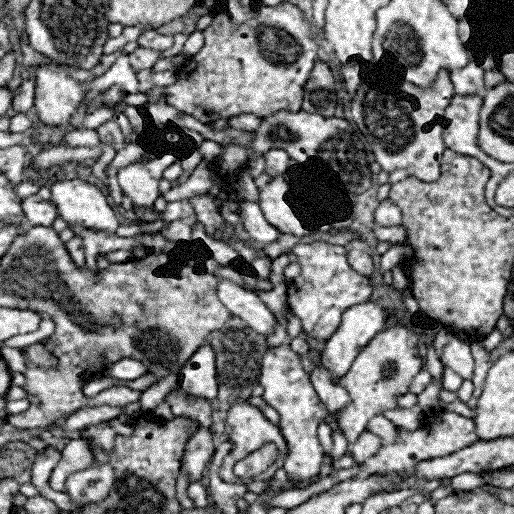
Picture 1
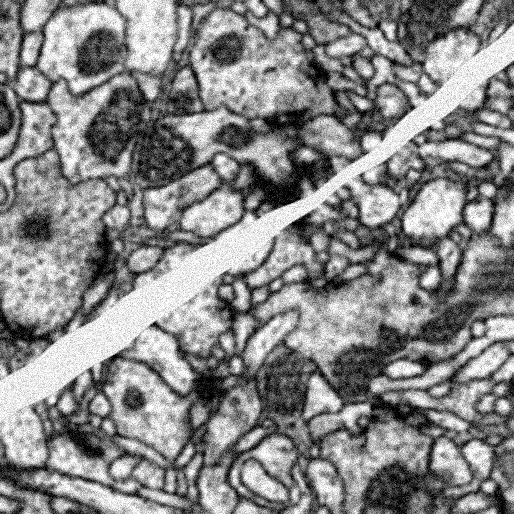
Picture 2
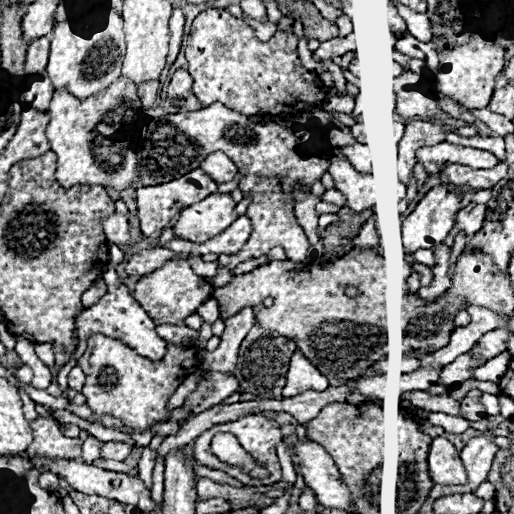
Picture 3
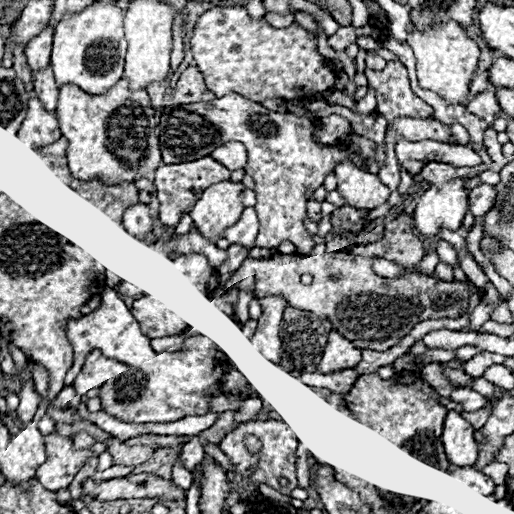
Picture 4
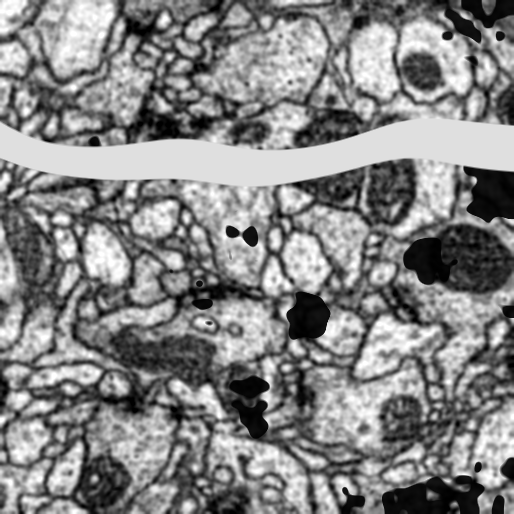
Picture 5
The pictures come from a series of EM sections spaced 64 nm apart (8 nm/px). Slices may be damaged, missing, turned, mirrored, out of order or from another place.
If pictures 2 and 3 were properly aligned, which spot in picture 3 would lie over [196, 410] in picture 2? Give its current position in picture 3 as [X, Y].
[169, 383]

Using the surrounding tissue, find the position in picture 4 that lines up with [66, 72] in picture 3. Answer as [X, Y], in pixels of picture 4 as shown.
[70, 59]

